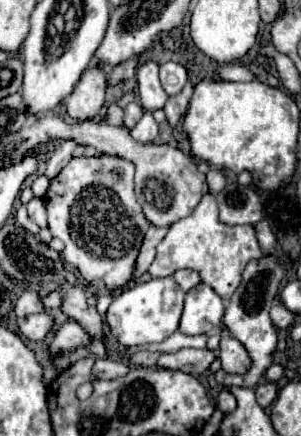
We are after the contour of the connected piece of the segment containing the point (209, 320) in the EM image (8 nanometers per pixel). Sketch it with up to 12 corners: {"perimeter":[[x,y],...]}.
{"perimeter":[[200,283],[186,293],[180,331],[218,333],[220,295]]}

